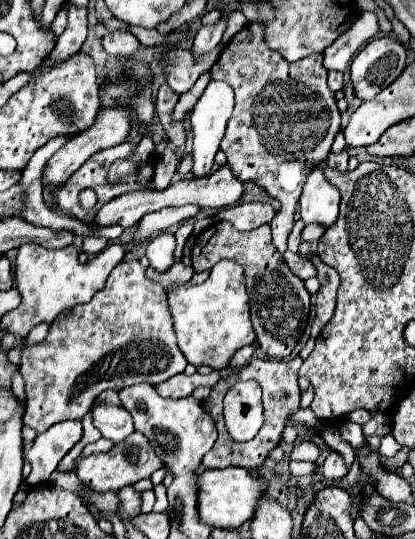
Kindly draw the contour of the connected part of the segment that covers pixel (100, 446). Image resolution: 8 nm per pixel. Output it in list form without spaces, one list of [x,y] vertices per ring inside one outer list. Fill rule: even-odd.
[[[100,438],[97,442],[89,443],[82,451],[82,453],[79,456],[79,460],[77,462],[80,462],[85,456],[89,456],[91,454],[99,453],[99,452],[107,452],[110,449],[114,447],[113,442],[111,442],[108,439]]]

